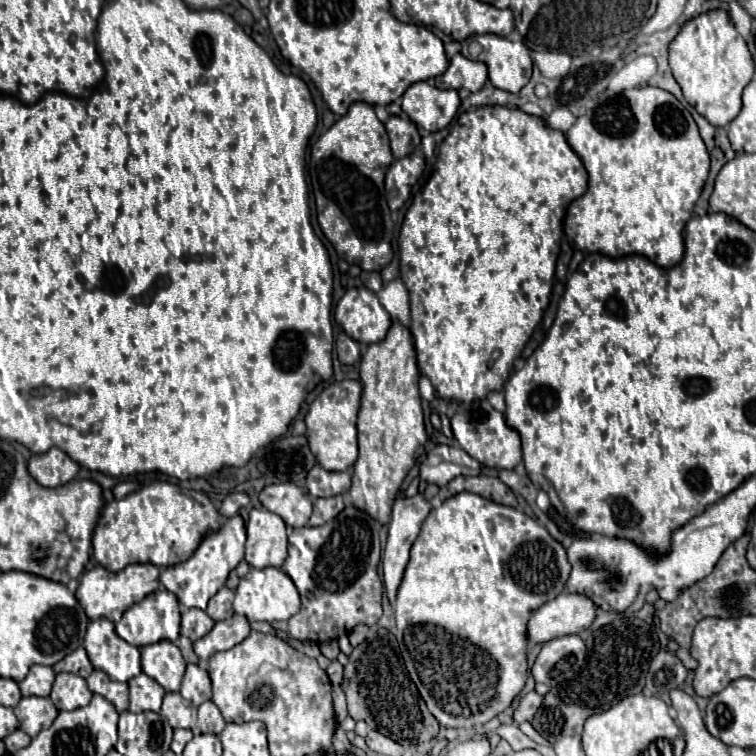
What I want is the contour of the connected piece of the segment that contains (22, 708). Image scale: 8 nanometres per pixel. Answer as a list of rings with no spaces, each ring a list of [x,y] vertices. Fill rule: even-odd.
[[[40,696],[22,698],[20,704],[14,708],[14,712],[16,712],[16,718],[20,720],[20,730],[24,730],[32,738],[40,730],[50,728],[58,716],[58,710],[52,704],[52,700],[40,698]]]

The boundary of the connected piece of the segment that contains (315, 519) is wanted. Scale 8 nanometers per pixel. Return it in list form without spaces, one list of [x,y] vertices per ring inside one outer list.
[[[318,498],[314,500],[314,514],[308,520],[308,526],[322,526],[336,516],[334,498]]]

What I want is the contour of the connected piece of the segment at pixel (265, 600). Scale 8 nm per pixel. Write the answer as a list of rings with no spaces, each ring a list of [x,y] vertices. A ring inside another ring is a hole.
[[[252,568],[238,584],[236,588],[236,600],[234,600],[234,612],[246,616],[248,620],[262,620],[262,622],[274,622],[274,620],[288,620],[294,616],[300,608],[300,596],[294,588],[294,582],[290,576],[286,576],[280,568],[264,568],[256,570]]]

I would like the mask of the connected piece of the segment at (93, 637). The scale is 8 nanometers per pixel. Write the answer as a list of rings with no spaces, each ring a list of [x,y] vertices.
[[[106,618],[90,622],[84,638],[84,648],[96,670],[106,672],[112,680],[128,682],[142,672],[140,650],[114,632],[114,624]]]

